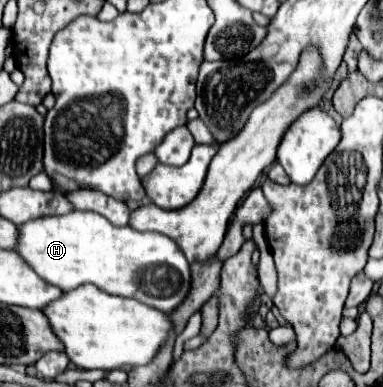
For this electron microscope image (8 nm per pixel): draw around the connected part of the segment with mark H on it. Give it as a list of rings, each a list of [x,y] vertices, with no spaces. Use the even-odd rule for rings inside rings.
[[[72,211],[62,217],[38,217],[36,221],[26,221],[18,225],[20,241],[16,245],[16,253],[20,253],[22,261],[30,265],[44,281],[70,291],[84,283],[94,283],[98,289],[120,295],[120,297],[134,297],[140,303],[156,307],[160,311],[176,309],[188,295],[190,289],[190,269],[186,257],[180,253],[178,245],[162,233],[140,233],[132,227],[116,227],[108,219],[100,217],[98,213],[88,211]]]

